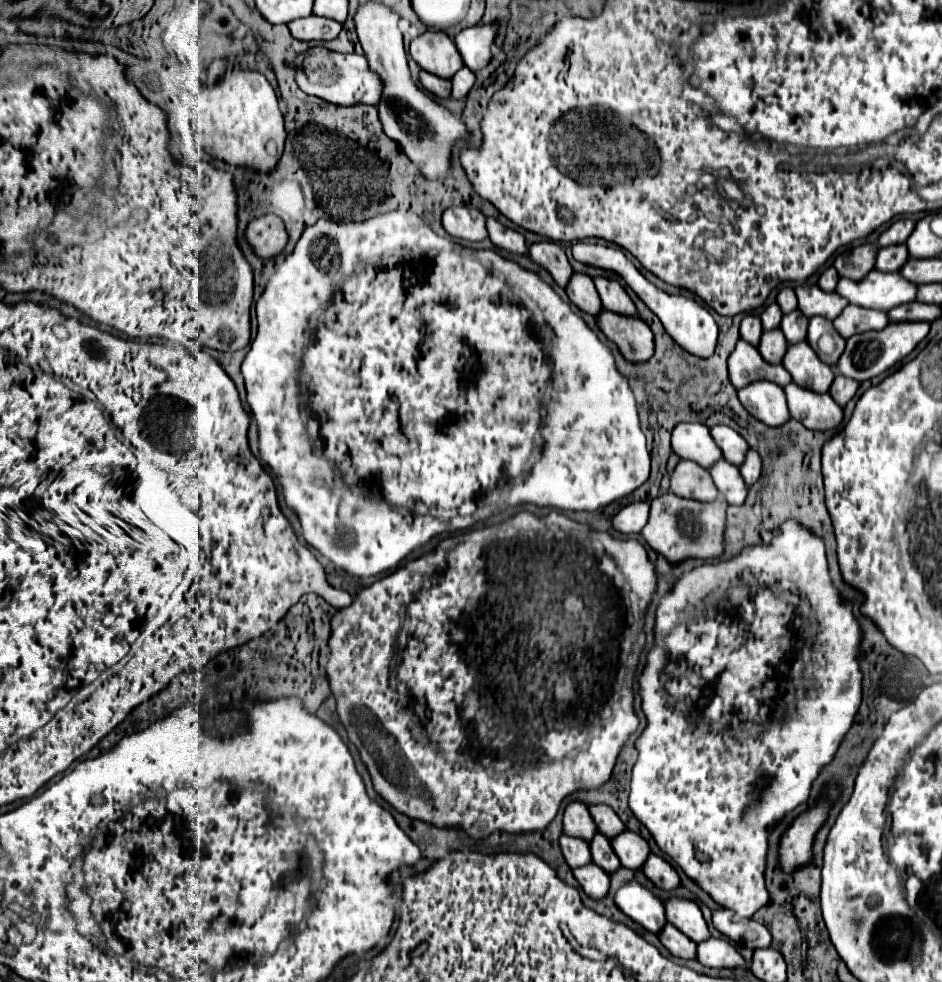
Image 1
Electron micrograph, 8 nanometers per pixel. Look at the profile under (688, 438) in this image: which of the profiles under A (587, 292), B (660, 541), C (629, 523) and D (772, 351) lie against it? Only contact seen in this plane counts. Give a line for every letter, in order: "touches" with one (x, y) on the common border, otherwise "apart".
A: apart
B: apart
C: apart
D: apart

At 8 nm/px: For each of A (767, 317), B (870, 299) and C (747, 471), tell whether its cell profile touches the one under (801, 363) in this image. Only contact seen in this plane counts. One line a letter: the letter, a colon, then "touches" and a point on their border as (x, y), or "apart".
A: apart
B: apart
C: apart

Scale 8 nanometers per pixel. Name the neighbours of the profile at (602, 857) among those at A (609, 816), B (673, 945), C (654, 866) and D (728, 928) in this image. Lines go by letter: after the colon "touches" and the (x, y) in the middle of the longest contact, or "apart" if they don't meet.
A: touches (604, 835)
B: apart
C: apart
D: apart

